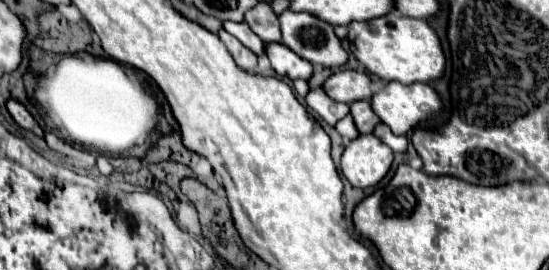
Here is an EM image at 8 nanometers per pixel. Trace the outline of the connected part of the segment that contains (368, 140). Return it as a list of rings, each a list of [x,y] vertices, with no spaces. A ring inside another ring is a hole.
[[[360,135],[342,153],[340,169],[352,187],[374,187],[392,165],[394,153],[376,135]]]

